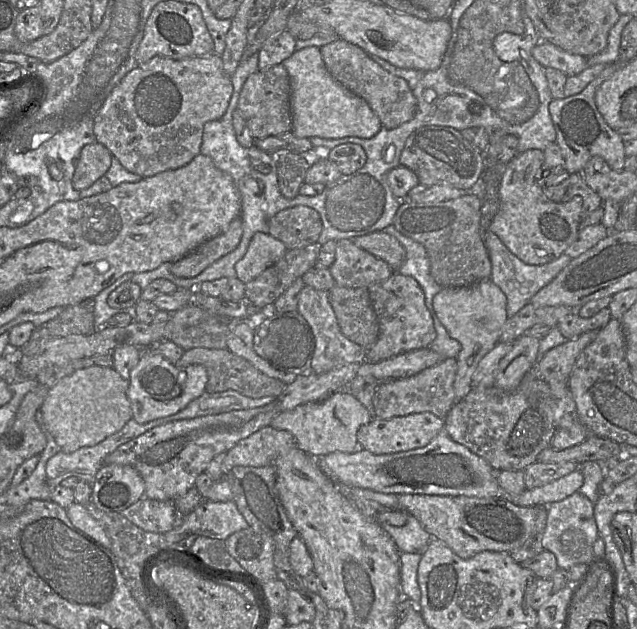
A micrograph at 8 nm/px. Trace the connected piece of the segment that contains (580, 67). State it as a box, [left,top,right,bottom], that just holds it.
[532,41,587,76]

